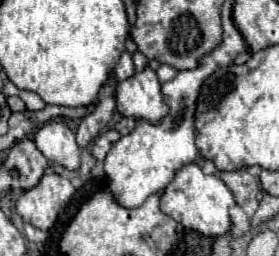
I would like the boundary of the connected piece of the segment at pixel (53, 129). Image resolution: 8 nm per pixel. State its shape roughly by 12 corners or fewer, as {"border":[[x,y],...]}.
{"border":[[65,119],[47,121],[37,149],[65,169],[79,169],[79,147]]}

